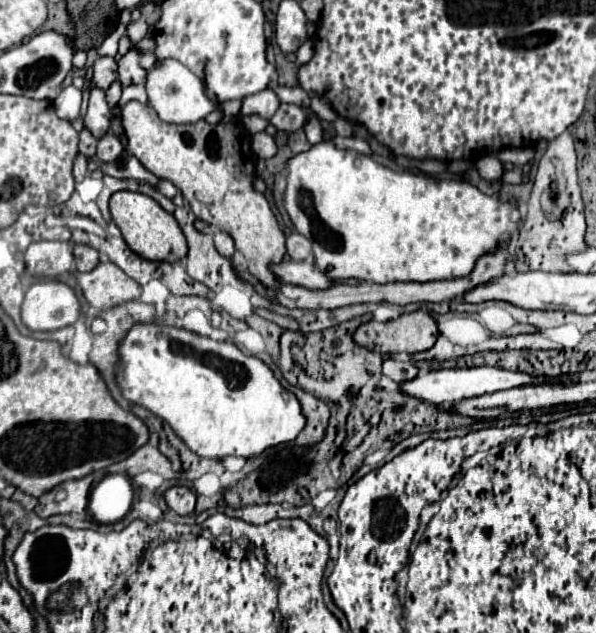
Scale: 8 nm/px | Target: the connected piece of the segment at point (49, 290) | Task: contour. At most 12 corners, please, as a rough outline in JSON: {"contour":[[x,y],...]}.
{"contour":[[63,282],[33,284],[21,318],[31,330],[59,330],[81,306]]}

